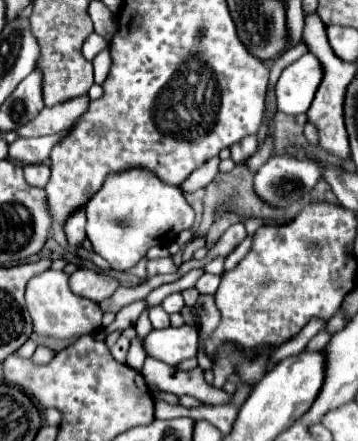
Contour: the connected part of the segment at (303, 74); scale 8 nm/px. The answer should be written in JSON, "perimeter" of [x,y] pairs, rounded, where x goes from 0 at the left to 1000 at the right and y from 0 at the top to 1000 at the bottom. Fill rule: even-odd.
{"perimeter":[[[858,120],[835,138],[796,152],[768,197],[774,252],[818,261],[858,256],[897,179],[902,152],[874,120]]]}

